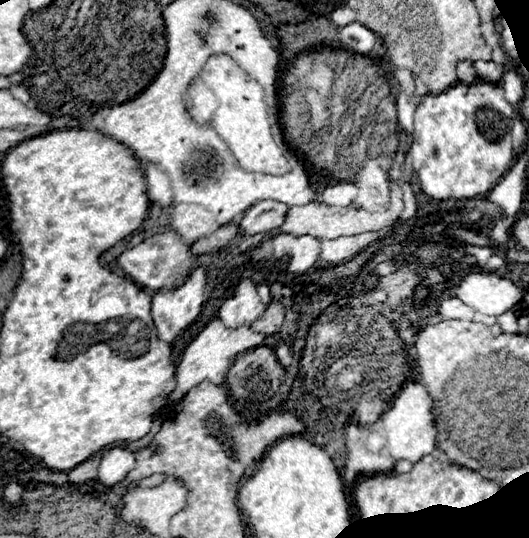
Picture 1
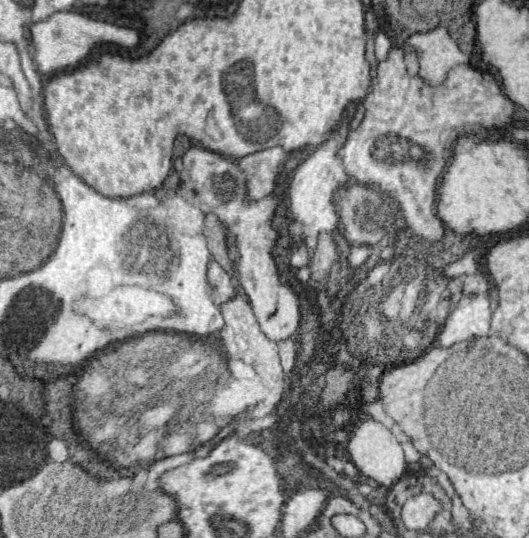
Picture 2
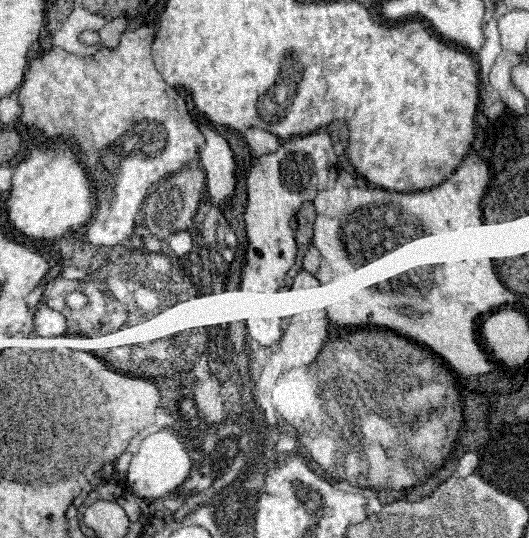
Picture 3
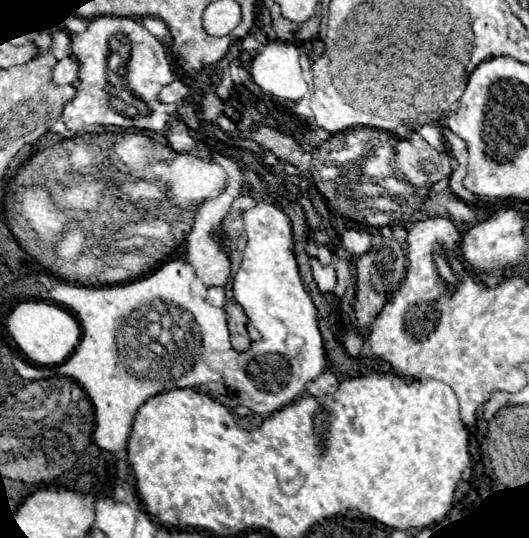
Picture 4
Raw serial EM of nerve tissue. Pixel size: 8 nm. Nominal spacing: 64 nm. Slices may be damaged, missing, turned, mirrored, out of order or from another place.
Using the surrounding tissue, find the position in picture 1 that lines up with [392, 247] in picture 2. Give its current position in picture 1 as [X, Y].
[292, 384]

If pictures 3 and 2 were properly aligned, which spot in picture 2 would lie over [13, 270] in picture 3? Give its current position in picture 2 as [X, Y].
[516, 259]

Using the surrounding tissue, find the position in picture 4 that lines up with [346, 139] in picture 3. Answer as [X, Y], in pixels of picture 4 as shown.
[237, 417]

